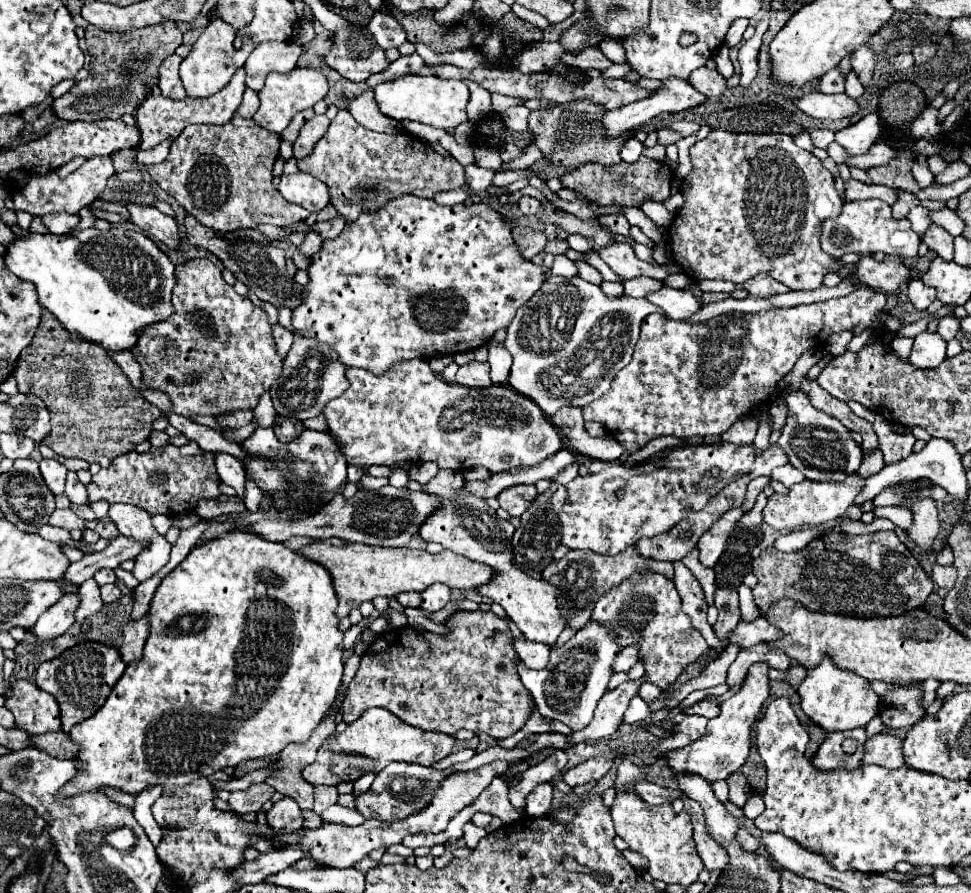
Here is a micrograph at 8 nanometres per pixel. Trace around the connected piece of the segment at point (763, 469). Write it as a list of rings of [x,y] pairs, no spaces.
[[[778,445],[774,447],[768,447],[760,457],[756,457],[756,463],[754,463],[754,469],[752,469],[752,477],[758,477],[758,475],[770,475],[774,469],[782,467],[788,463],[788,457],[782,453],[782,449]]]

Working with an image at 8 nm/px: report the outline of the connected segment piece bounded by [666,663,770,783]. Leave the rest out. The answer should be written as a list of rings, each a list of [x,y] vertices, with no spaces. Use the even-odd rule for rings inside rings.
[[[756,663],[750,667],[740,691],[726,699],[720,705],[720,715],[708,721],[708,731],[704,737],[698,741],[690,743],[688,747],[670,751],[666,755],[668,767],[672,771],[688,771],[688,773],[698,773],[706,781],[714,783],[718,779],[726,779],[732,771],[740,769],[746,763],[746,757],[750,753],[750,743],[752,743],[752,725],[756,723],[762,705],[770,697],[770,679],[768,679],[768,663]]]

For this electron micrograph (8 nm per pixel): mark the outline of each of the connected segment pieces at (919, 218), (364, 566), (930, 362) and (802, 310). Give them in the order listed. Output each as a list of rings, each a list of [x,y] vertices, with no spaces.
[[[922,205],[912,207],[912,209],[910,209],[910,213],[908,213],[908,221],[912,223],[912,229],[914,229],[918,235],[922,235],[922,233],[924,233],[924,229],[928,229],[928,225],[932,223],[928,213],[930,213],[930,211],[928,211],[926,207],[922,207]]]
[[[314,541],[312,545],[300,549],[308,559],[320,561],[330,573],[338,597],[338,619],[344,619],[350,609],[358,607],[364,601],[372,601],[374,597],[396,597],[402,591],[424,591],[432,583],[446,583],[454,589],[476,589],[488,583],[494,577],[494,569],[470,561],[462,555],[442,551],[432,555],[428,551],[412,551],[412,549],[392,549],[392,547],[372,547],[362,543],[346,543],[346,541]]]
[[[922,331],[914,337],[914,347],[908,359],[918,369],[932,369],[940,365],[946,357],[946,341],[936,331]]]
[[[860,287],[856,291],[852,291],[850,295],[846,297],[838,297],[838,299],[830,299],[830,301],[824,301],[824,303],[812,303],[812,305],[796,305],[796,307],[772,307],[768,311],[758,311],[758,313],[724,313],[724,315],[718,315],[710,321],[704,321],[704,323],[686,323],[686,321],[668,321],[664,315],[660,313],[652,313],[648,315],[644,321],[642,321],[642,333],[640,333],[640,339],[634,347],[634,357],[632,361],[620,371],[616,373],[614,381],[612,381],[612,391],[608,391],[604,397],[592,401],[590,405],[584,407],[584,419],[586,421],[600,421],[602,425],[606,425],[608,433],[612,437],[616,437],[616,441],[620,441],[628,451],[638,451],[640,447],[644,447],[652,437],[658,437],[658,435],[674,435],[674,437],[694,437],[694,435],[700,435],[700,437],[706,437],[706,435],[722,435],[724,431],[728,431],[738,419],[750,415],[750,411],[754,409],[754,405],[760,405],[760,403],[772,403],[776,399],[776,383],[794,367],[794,363],[798,361],[798,357],[808,351],[808,349],[814,349],[820,345],[820,341],[828,341],[828,337],[832,333],[840,333],[840,331],[852,331],[854,327],[858,325],[864,325],[864,327],[870,327],[872,321],[882,313],[882,309],[886,307],[886,301],[888,301],[888,293],[884,291],[876,291],[872,287]]]

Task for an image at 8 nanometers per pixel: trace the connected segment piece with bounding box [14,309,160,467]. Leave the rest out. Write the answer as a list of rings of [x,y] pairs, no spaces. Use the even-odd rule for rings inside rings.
[[[46,309],[38,337],[18,357],[14,377],[18,391],[38,395],[48,407],[52,431],[42,443],[62,457],[78,457],[108,467],[114,457],[134,451],[138,443],[146,441],[152,433],[152,421],[160,417],[160,411],[144,401],[100,345],[68,333]]]

